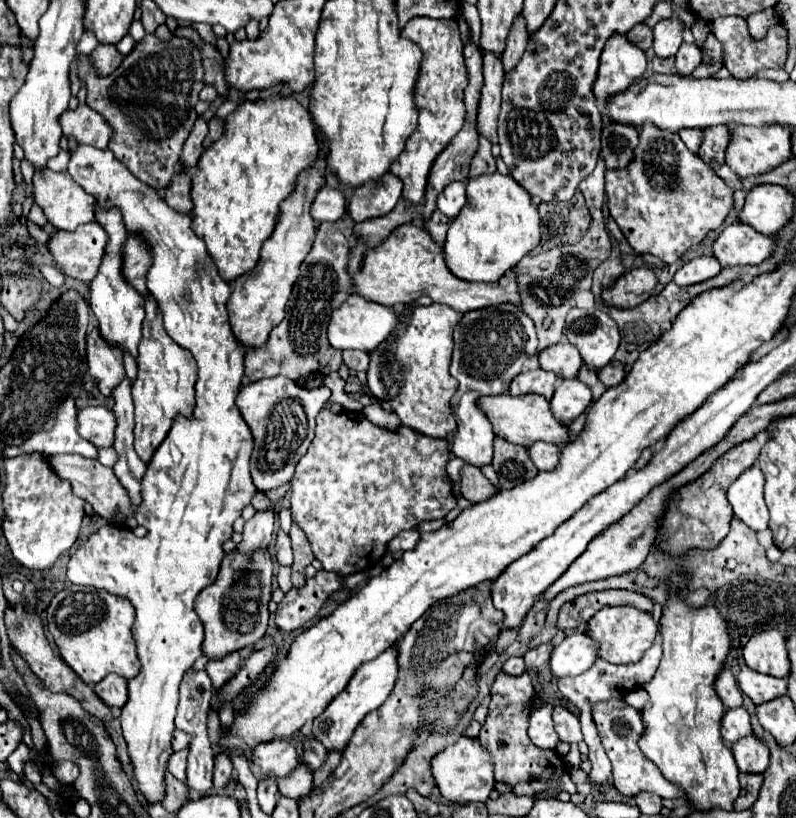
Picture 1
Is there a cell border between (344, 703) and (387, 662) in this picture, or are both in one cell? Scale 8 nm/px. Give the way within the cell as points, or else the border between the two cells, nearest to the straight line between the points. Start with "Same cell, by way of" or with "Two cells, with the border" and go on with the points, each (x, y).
Same cell, by way of (367, 689)

